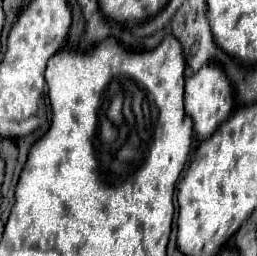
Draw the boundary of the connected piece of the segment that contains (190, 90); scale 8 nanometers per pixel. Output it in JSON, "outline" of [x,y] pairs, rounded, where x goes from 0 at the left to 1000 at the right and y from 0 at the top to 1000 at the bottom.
{"outline":[[[833,250],[786,258],[747,305],[720,316],[716,422],[724,445],[755,469],[763,531],[817,531],[817,516],[833,516],[833,500],[848,500],[848,484],[864,484],[864,469],[879,469],[911,422],[911,352],[879,281]]]}

